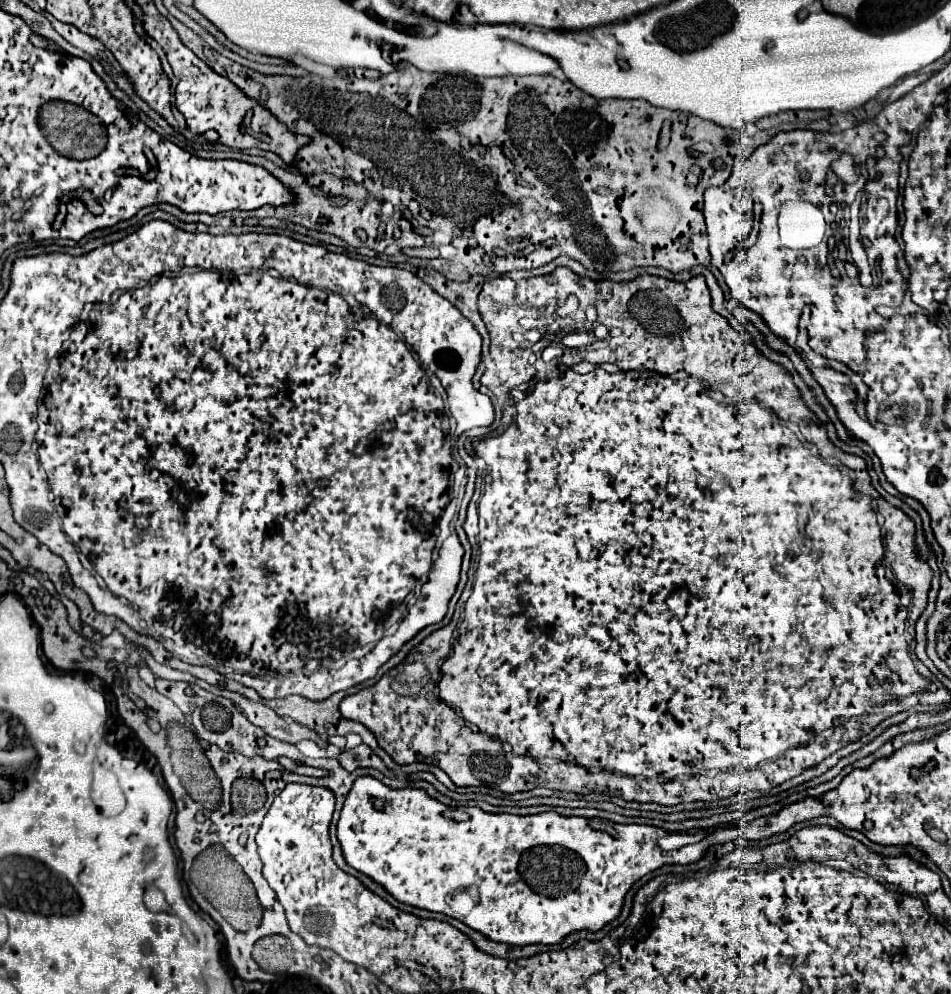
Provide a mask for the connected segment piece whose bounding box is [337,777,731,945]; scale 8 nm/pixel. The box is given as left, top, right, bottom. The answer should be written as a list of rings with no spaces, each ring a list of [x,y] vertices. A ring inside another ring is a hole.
[[[357,777],[357,781],[353,783],[343,811],[341,811],[341,819],[337,823],[337,839],[341,843],[343,849],[343,857],[347,861],[347,865],[351,865],[353,869],[365,873],[367,877],[371,877],[375,883],[379,883],[383,889],[387,889],[399,903],[405,905],[413,905],[419,909],[427,909],[427,911],[437,911],[437,913],[445,913],[449,917],[455,917],[459,921],[463,921],[467,927],[471,927],[473,931],[479,931],[483,937],[495,941],[495,943],[509,943],[509,945],[533,945],[533,943],[545,943],[545,945],[553,945],[553,943],[561,943],[567,935],[575,933],[575,931],[599,931],[603,929],[607,923],[611,923],[613,919],[619,917],[621,909],[623,909],[623,901],[627,891],[635,885],[635,881],[639,881],[643,875],[663,867],[663,865],[673,865],[673,863],[695,863],[699,861],[707,849],[711,845],[719,845],[719,835],[721,839],[729,841],[729,827],[727,829],[715,829],[713,833],[709,833],[707,839],[703,839],[701,843],[695,845],[687,845],[683,849],[677,849],[677,861],[661,851],[657,847],[657,839],[659,835],[667,835],[663,829],[651,827],[651,825],[617,825],[611,821],[601,821],[601,819],[585,819],[585,817],[563,817],[555,811],[549,813],[539,813],[539,815],[529,815],[529,817],[519,817],[519,815],[493,815],[493,813],[485,813],[479,807],[475,807],[475,813],[469,813],[471,817],[467,821],[455,821],[451,819],[449,807],[445,807],[443,803],[431,799],[425,791],[421,789],[391,789],[387,785],[383,785],[381,781],[373,779],[373,777]],[[385,801],[385,809],[381,809],[379,813],[375,813],[375,807],[379,807]]]

